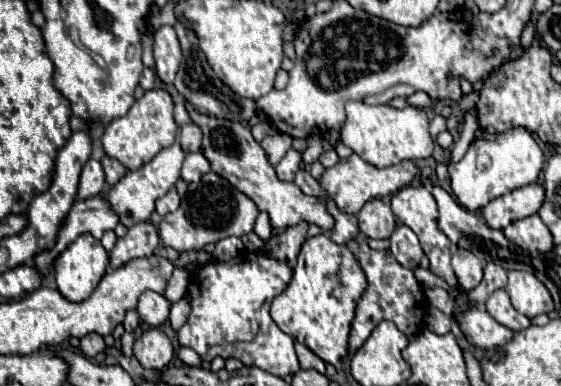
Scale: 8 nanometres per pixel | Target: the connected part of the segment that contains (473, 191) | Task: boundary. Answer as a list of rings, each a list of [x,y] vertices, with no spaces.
[[[513,128],[509,132],[499,134],[493,140],[485,140],[485,138],[475,140],[469,146],[467,154],[457,164],[451,162],[449,164],[451,188],[459,204],[465,206],[469,212],[475,212],[497,196],[503,196],[515,188],[537,182],[543,162],[545,162],[543,150],[535,142],[533,134],[527,132],[525,128]]]

